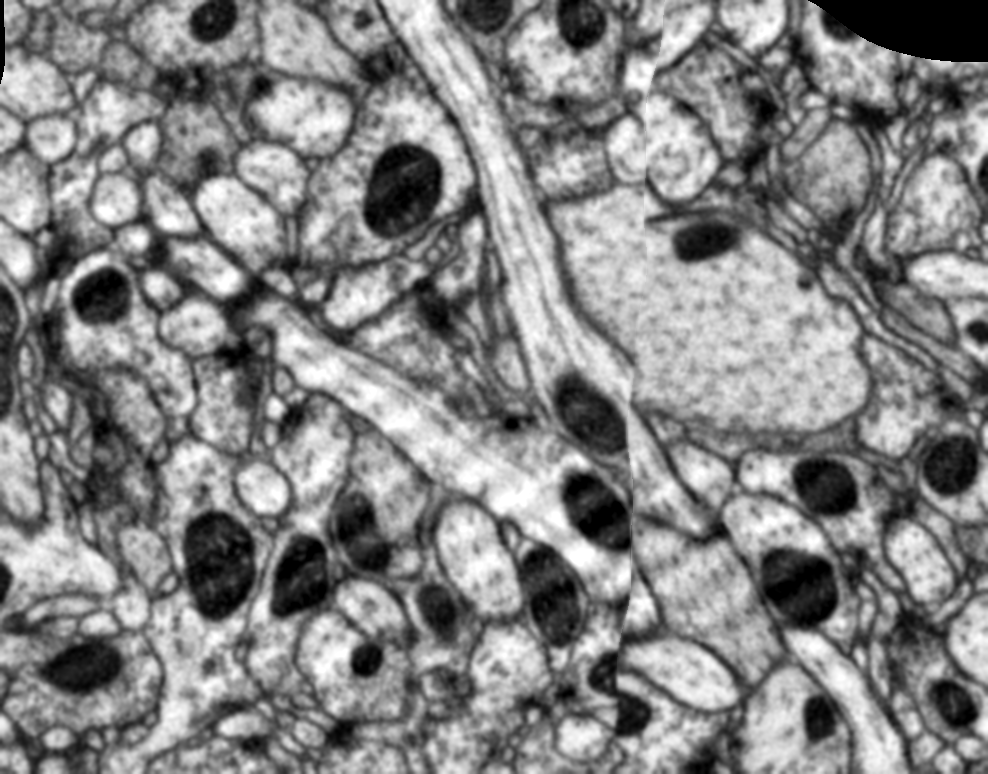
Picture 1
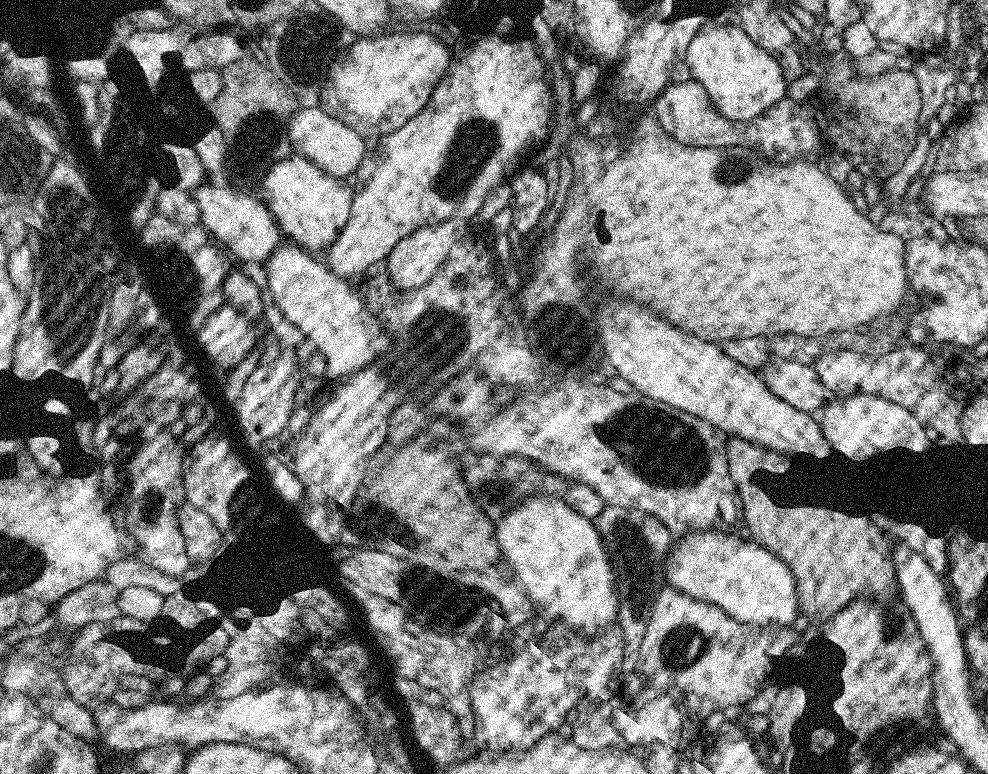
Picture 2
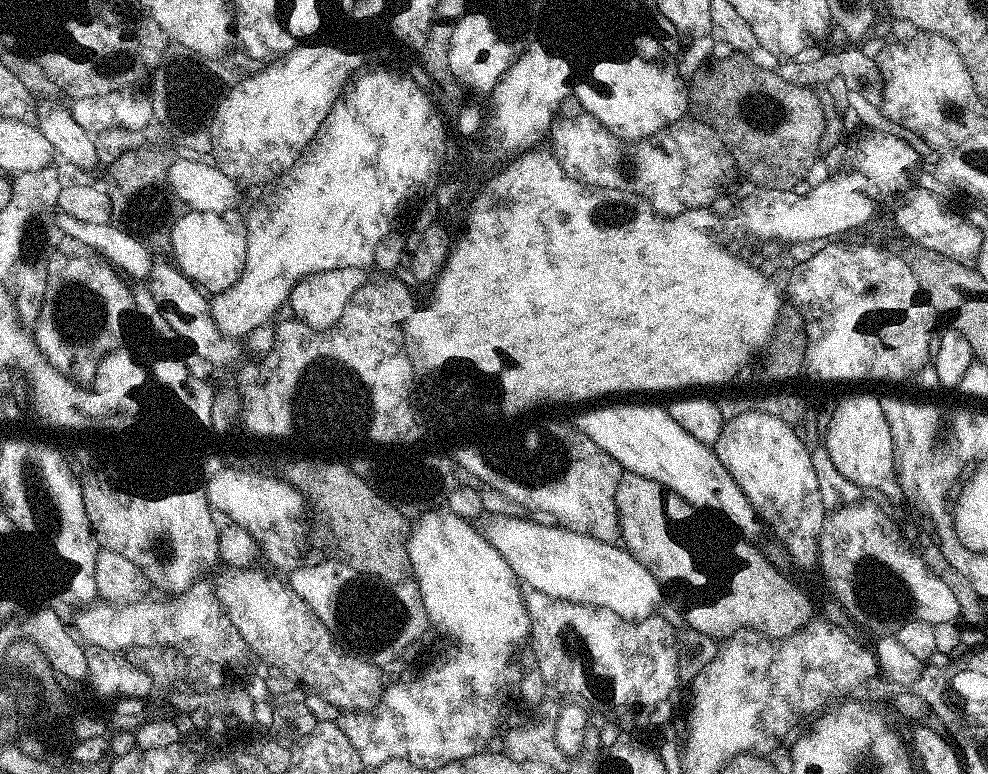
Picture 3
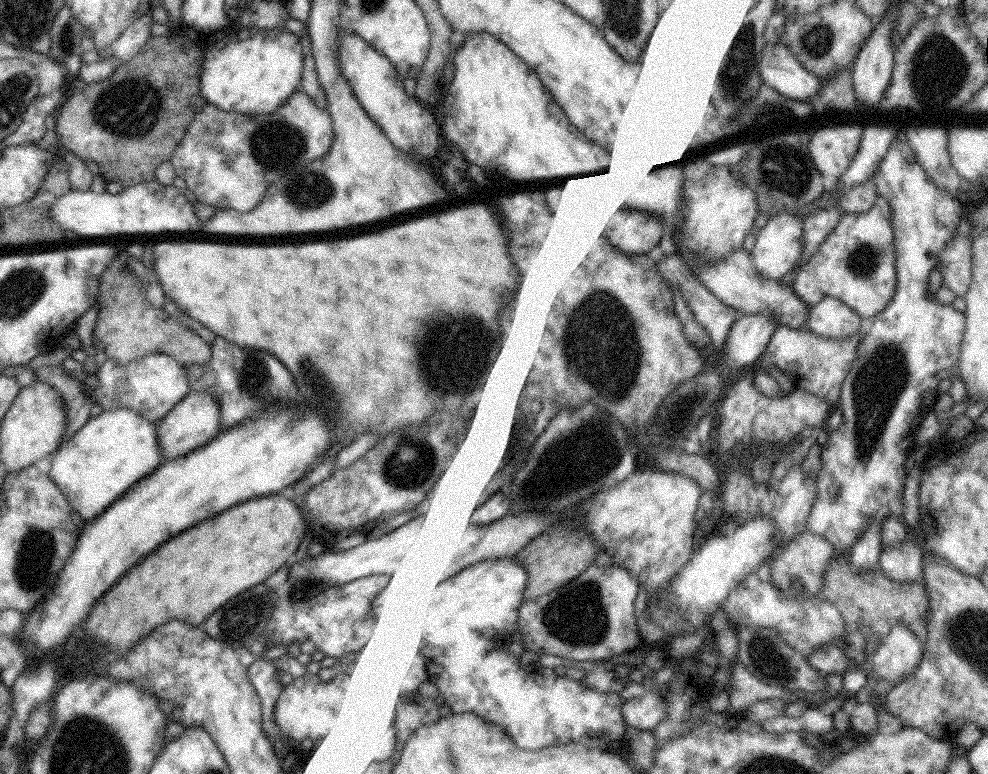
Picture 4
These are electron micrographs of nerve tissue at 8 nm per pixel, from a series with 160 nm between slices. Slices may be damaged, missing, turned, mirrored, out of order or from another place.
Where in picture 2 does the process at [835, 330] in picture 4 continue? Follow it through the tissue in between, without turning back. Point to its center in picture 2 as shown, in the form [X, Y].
[219, 334]

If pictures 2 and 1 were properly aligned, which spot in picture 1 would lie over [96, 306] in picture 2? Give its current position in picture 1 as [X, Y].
[6, 348]

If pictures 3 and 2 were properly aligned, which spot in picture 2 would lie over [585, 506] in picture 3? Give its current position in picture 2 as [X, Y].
[705, 494]

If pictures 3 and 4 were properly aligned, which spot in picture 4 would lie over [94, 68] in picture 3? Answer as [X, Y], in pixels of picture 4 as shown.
[813, 43]

